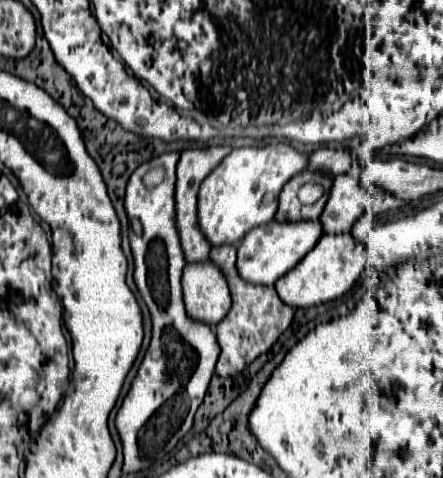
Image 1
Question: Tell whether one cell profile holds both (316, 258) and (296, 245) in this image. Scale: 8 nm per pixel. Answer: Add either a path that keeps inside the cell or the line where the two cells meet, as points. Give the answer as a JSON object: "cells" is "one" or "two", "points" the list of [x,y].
{"cells":"two","points":[[275,286],[275,283],[285,273],[291,271],[301,259],[305,258],[305,255],[311,251],[324,234]]}

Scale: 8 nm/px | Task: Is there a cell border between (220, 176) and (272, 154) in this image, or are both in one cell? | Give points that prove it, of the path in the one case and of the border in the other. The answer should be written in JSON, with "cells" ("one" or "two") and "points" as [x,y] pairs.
{"cells":"one","points":[[235,176],[268,150]]}

